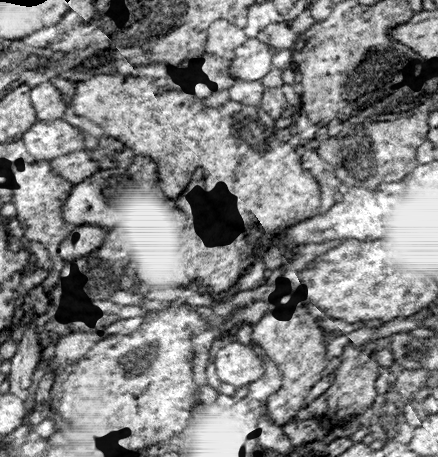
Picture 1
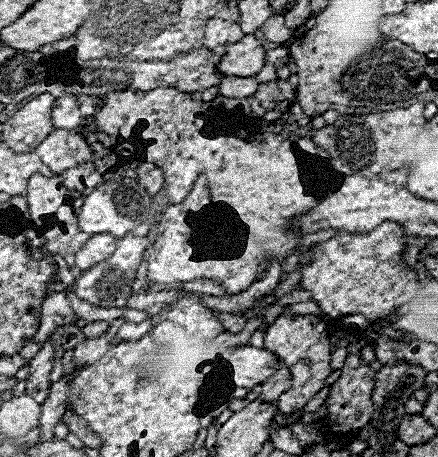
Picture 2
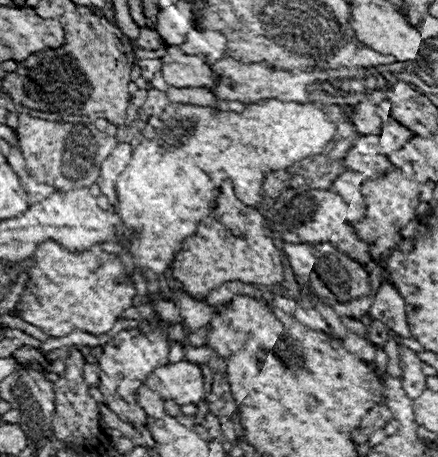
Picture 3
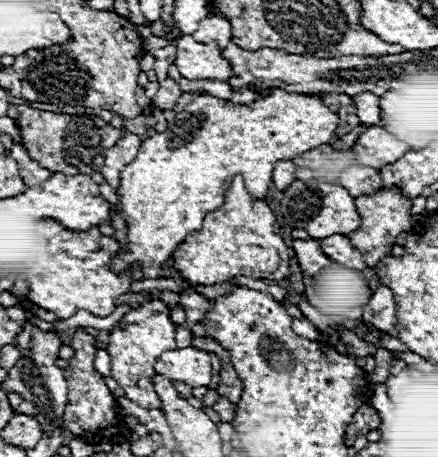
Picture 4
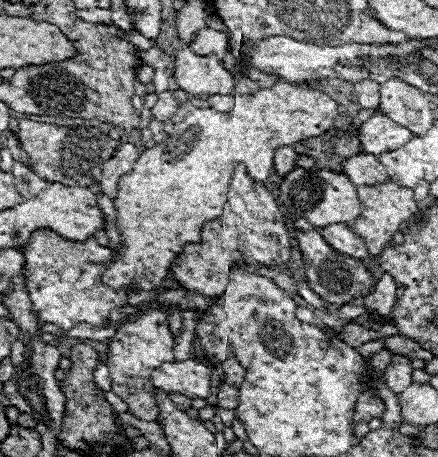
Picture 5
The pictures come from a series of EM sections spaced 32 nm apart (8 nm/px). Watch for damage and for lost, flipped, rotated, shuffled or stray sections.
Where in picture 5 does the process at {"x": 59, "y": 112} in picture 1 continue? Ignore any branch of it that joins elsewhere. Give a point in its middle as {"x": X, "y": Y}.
{"x": 368, "y": 93}

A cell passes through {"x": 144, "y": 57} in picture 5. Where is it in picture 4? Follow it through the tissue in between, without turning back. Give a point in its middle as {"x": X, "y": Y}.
{"x": 151, "y": 45}

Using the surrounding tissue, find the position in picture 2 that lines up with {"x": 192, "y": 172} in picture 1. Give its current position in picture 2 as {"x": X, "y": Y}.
{"x": 196, "y": 179}

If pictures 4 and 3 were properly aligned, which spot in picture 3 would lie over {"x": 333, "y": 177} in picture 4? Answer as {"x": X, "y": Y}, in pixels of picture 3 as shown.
{"x": 327, "y": 184}

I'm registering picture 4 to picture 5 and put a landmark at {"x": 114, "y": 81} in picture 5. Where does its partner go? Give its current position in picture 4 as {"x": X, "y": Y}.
{"x": 116, "y": 69}

